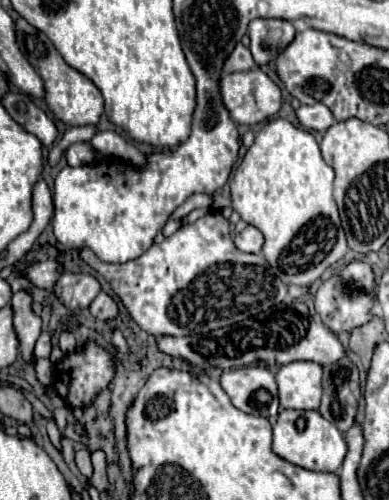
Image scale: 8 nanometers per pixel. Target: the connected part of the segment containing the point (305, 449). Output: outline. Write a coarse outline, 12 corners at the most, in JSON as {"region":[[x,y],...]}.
{"region":[[282,410],[272,450],[306,470],[338,472],[340,430],[316,410]]}

